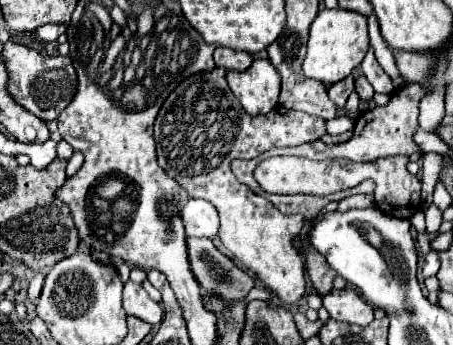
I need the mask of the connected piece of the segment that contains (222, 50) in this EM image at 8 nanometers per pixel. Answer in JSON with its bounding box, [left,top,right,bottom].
[215,47,253,71]

